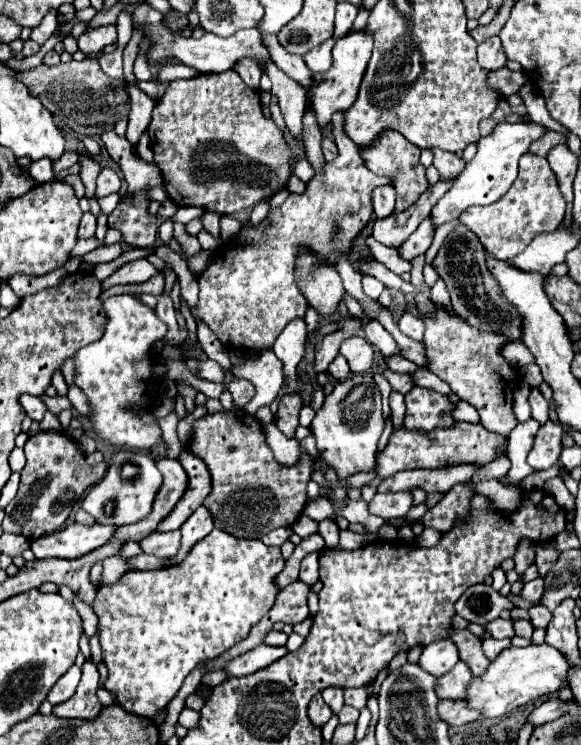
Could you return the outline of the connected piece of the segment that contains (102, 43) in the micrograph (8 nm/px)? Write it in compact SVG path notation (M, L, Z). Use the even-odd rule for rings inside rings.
M115 24L109 26L97 26L97 28L87 28L79 38L77 38L77 46L83 54L91 54L91 52L101 52L107 44L115 44L117 42L117 30Z

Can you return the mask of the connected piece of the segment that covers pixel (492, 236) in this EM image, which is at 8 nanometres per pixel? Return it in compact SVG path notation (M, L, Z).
M523 154L519 160L519 176L509 192L489 204L489 206L471 206L461 214L461 224L475 232L489 254L497 260L511 260L523 252L529 242L541 232L553 232L565 218L565 198L559 192L557 178L545 158L535 154Z

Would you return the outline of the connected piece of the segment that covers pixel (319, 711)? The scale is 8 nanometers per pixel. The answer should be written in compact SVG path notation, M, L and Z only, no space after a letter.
M317 694L313 700L311 700L311 704L309 704L309 720L311 720L311 724L315 724L317 728L323 728L327 722L329 722L329 718L331 718L331 710L327 708L327 704L323 702L323 698L321 698L321 694Z

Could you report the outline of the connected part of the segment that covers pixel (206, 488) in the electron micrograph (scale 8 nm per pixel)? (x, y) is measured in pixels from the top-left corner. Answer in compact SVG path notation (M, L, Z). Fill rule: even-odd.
M183 448L179 462L183 466L183 470L187 472L189 484L185 494L181 496L179 504L175 504L175 508L167 514L167 518L159 524L159 532L171 532L171 530L179 530L183 526L183 522L203 504L203 500L207 498L207 494L211 492L211 476L205 468L205 462L197 456L193 456L187 448Z

